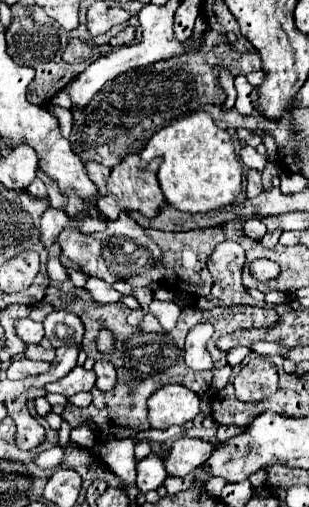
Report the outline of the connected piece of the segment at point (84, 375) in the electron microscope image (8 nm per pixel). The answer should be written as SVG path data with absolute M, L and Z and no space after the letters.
M82 366L72 368L64 378L50 382L44 386L46 392L56 392L56 394L78 394L82 390L92 390L96 384L96 374L94 370L84 370Z

